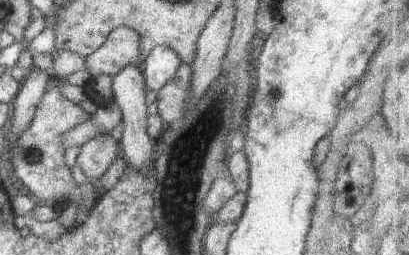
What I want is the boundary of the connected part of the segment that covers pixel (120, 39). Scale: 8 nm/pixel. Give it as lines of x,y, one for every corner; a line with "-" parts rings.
127,27
112,30
102,47
84,56
85,71
91,77
120,73
124,67
137,67
140,63
140,35

